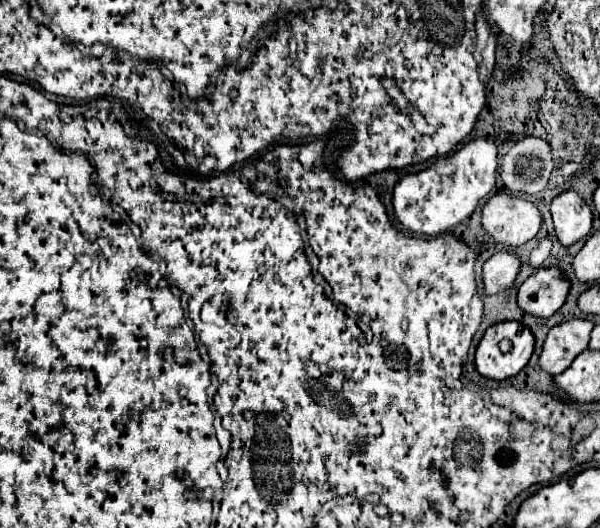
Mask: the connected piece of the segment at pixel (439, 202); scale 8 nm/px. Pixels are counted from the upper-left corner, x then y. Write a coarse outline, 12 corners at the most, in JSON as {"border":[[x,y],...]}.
{"border":[[475,138],[393,190],[395,220],[435,238],[495,186],[497,146]]}

